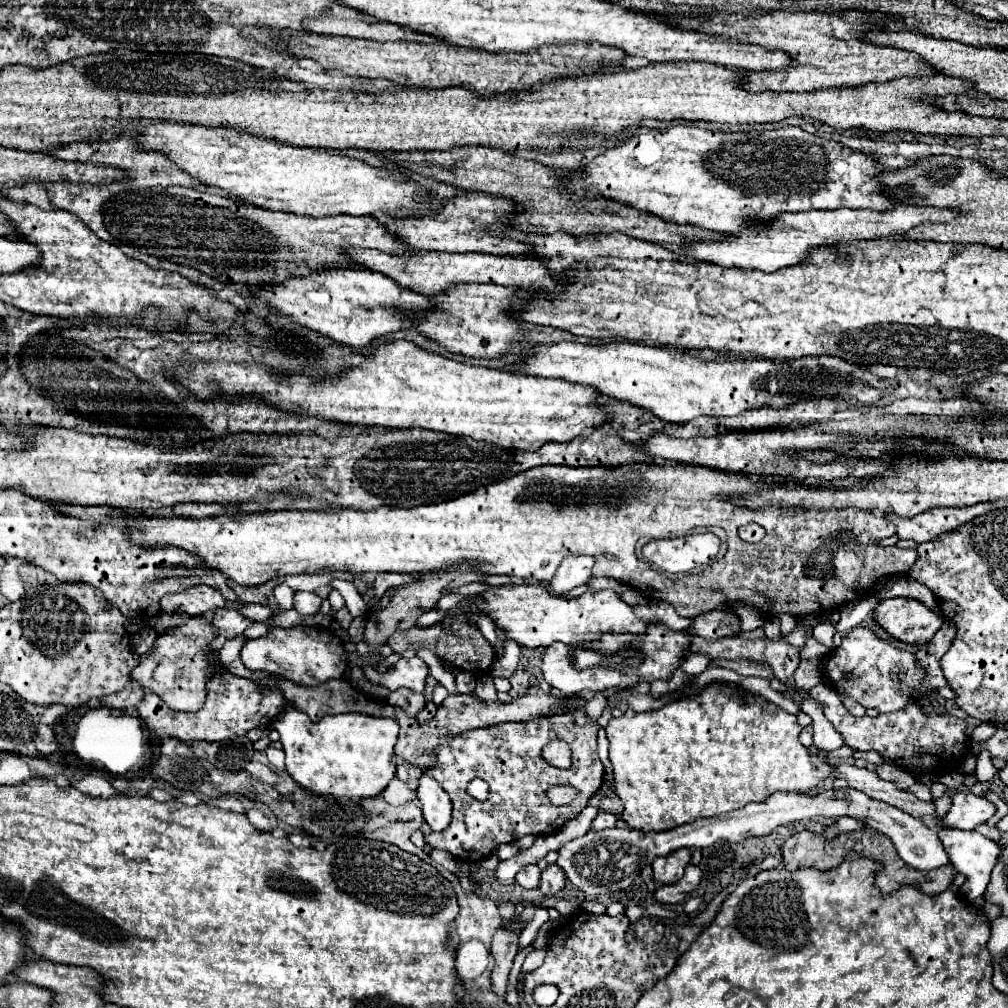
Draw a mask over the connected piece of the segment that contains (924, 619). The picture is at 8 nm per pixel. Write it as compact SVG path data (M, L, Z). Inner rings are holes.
M908 597L880 601L874 609L874 619L892 637L906 643L928 643L942 627L940 615Z

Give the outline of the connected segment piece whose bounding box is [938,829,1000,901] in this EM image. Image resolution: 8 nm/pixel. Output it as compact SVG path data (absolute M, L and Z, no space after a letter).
M940 829L940 841L950 857L954 869L966 877L960 895L968 901L980 897L990 881L990 871L996 865L1000 847L996 841L980 835L978 831Z

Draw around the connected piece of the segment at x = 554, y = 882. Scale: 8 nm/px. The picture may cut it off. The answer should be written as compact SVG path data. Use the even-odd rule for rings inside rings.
M554 863L554 865L548 865L544 871L542 871L542 877L540 877L540 891L548 897L554 897L558 895L562 889L566 887L566 877L564 877L564 871Z

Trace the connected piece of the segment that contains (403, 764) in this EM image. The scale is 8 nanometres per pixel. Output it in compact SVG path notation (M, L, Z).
M400 761L398 763L398 769L396 769L396 777L400 781L404 781L412 791L416 791L416 783L418 783L418 777L422 775L422 769L408 763L408 761Z

